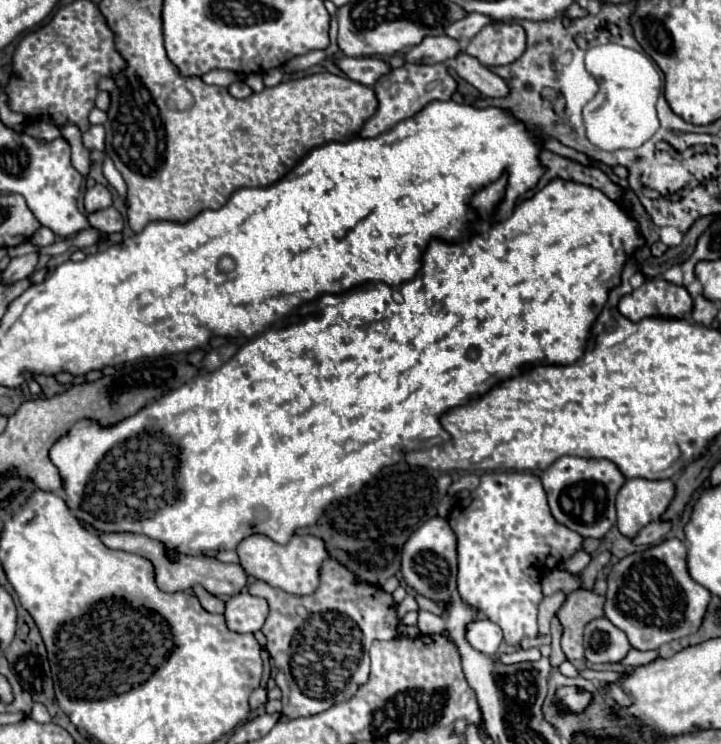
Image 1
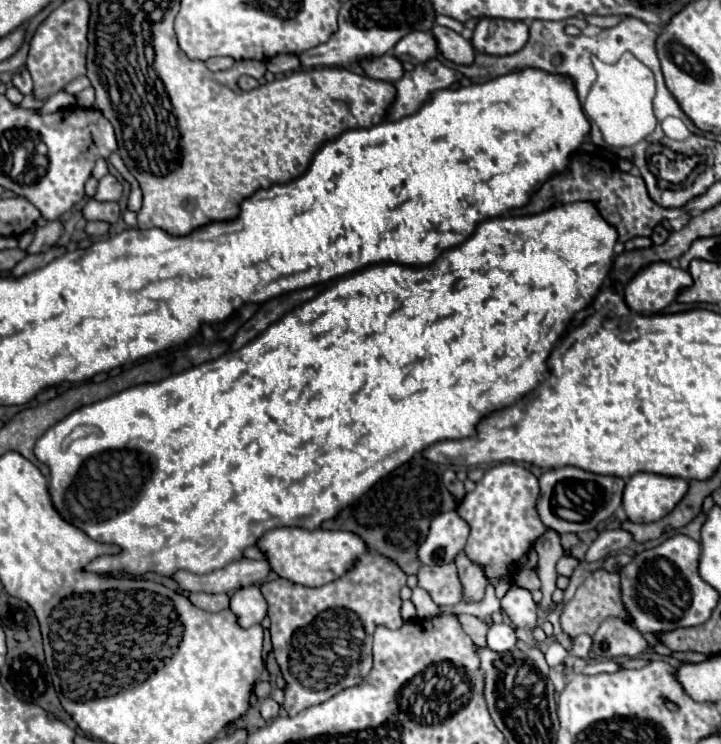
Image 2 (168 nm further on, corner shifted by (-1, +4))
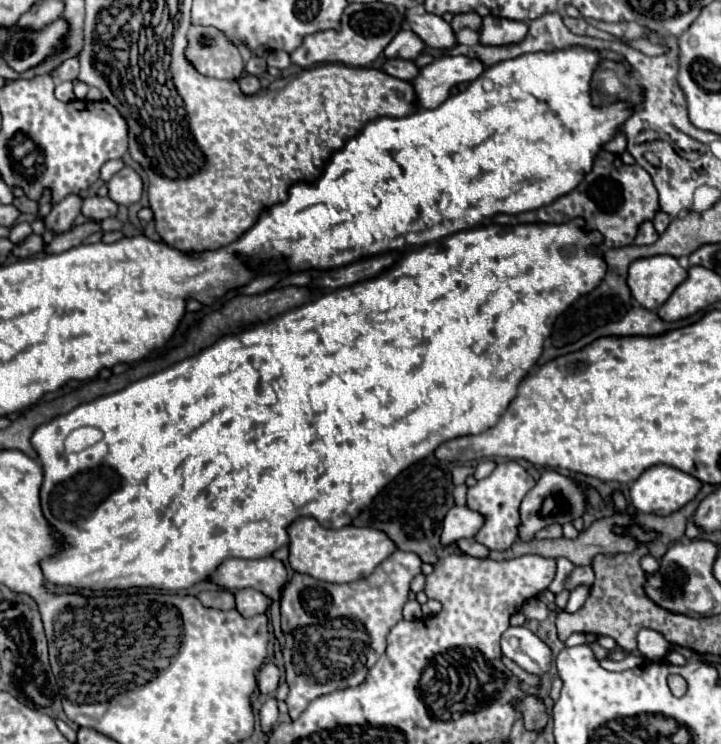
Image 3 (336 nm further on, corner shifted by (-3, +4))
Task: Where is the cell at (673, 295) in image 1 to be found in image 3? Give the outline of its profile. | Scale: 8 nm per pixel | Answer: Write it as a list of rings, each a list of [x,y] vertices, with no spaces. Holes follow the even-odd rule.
[[[654,255],[638,259],[630,265],[628,287],[632,297],[650,311],[662,307],[662,303],[672,295],[672,291],[686,281],[688,271],[678,265],[670,255]]]

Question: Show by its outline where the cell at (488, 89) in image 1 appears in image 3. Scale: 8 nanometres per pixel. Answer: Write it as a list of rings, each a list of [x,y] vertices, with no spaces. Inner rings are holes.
[[[424,13],[424,15],[406,15],[406,23],[408,27],[428,45],[434,49],[452,49],[454,45],[458,45],[456,41],[456,33],[450,27],[450,23],[446,23],[442,17],[432,15],[432,13]]]

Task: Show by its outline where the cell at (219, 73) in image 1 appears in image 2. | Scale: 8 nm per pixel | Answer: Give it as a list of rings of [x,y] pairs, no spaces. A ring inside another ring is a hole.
[[[210,57],[206,61],[206,65],[208,65],[210,71],[222,71],[222,69],[230,69],[234,65],[234,59],[230,59],[230,57]]]

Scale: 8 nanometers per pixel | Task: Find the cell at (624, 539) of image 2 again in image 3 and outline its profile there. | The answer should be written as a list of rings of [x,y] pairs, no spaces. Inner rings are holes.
[[[582,565],[582,567],[576,567],[574,571],[572,571],[572,575],[568,577],[568,581],[566,581],[566,589],[572,589],[574,585],[578,585],[578,583],[584,583],[584,585],[590,585],[592,579],[594,577],[594,569],[590,567],[590,565]]]

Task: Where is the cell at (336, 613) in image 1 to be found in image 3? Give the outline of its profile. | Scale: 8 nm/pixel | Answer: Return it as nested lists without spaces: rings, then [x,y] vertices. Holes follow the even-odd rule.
[[[396,549],[388,559],[384,559],[368,577],[336,585],[318,581],[308,575],[296,573],[282,589],[280,595],[280,615],[282,615],[282,637],[280,649],[284,655],[286,667],[286,683],[290,693],[286,697],[290,717],[296,719],[308,705],[320,695],[356,687],[366,679],[368,669],[378,661],[378,657],[386,649],[386,633],[398,621],[402,621],[402,607],[408,601],[410,581],[420,573],[420,557],[416,553],[406,553]]]

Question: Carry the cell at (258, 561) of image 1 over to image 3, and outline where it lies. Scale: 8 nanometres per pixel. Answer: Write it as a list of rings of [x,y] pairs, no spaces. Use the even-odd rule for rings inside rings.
[[[300,517],[288,527],[288,563],[296,573],[306,573],[320,581],[330,583],[352,583],[362,577],[368,577],[376,565],[380,565],[396,545],[382,533],[370,527],[342,527],[342,529],[324,529],[312,517]]]

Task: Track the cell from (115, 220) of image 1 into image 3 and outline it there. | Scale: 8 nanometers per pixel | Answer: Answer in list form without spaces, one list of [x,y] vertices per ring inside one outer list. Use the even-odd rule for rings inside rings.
[[[88,197],[82,203],[82,215],[92,221],[102,221],[106,217],[116,217],[118,205],[110,197]]]

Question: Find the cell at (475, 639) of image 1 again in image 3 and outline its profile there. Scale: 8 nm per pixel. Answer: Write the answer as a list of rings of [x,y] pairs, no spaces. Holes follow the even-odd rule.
[[[508,627],[500,641],[502,653],[528,673],[542,675],[550,667],[550,649],[526,627]]]

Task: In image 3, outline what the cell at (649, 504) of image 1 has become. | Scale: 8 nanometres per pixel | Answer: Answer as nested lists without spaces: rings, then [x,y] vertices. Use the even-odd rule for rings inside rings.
[[[668,465],[646,469],[630,487],[630,501],[640,513],[670,515],[696,497],[702,483]]]

